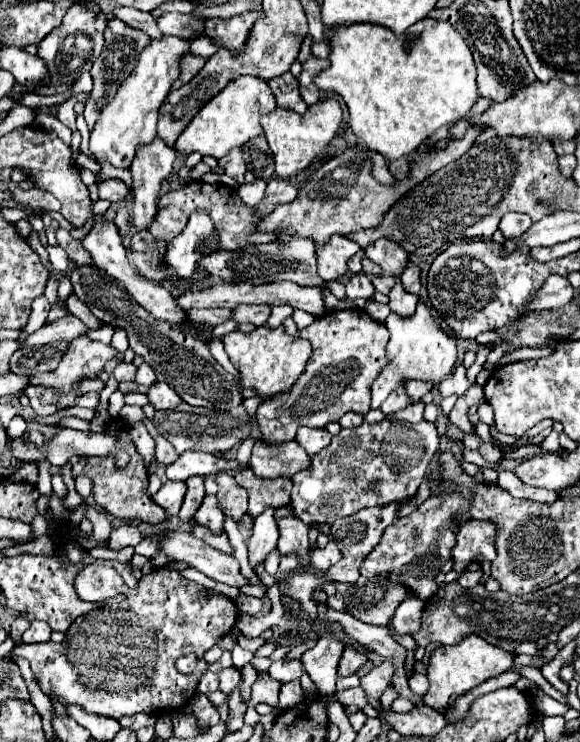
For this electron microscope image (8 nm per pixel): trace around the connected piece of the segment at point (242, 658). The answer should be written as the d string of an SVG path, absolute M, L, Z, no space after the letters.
M234 646L234 650L232 650L232 660L234 660L234 666L240 670L244 664L248 664L250 660L254 658L254 654L250 652L250 650L244 650L244 648L240 648L240 646Z

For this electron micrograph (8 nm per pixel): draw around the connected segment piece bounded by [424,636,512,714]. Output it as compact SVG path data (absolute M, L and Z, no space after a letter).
M468 636L460 644L454 644L454 646L436 648L430 656L430 668L428 668L430 688L424 696L424 704L438 710L440 714L444 714L454 704L454 700L458 696L470 692L472 688L486 682L488 678L494 678L502 672L508 672L510 668L512 668L512 654L484 642L478 636Z

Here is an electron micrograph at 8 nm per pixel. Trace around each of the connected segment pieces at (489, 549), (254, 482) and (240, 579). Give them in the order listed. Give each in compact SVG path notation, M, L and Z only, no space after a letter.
M468 520L460 526L456 546L452 552L454 566L452 570L456 574L464 574L466 566L476 560L480 554L486 554L486 560L496 558L496 548L494 548L494 524L484 522L484 520Z
M250 468L236 476L238 486L248 492L248 514L256 518L264 508L282 508L290 504L292 482L288 478L256 478Z
M168 532L166 538L158 540L160 552L172 560L184 560L198 572L210 576L212 580L224 582L228 586L242 588L250 584L248 578L240 574L240 564L234 556L224 554L216 548L210 548L200 538L184 532Z

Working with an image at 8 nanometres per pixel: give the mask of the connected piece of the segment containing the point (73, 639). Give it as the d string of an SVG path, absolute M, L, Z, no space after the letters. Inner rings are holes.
M154 568L148 576L140 578L134 590L128 590L126 600L96 608L76 618L60 644L20 644L14 648L14 656L24 656L30 660L40 688L48 688L52 698L60 698L62 704L78 704L90 714L122 718L138 712L156 714L162 708L182 710L194 698L198 680L208 670L208 664L202 660L204 652L208 652L220 636L230 632L236 620L238 608L230 598L204 592L200 584L186 580L178 570ZM186 654L198 656L198 666L188 676L176 670L176 660Z

